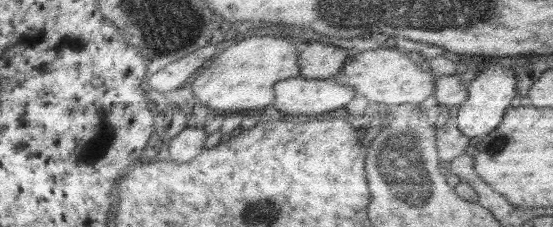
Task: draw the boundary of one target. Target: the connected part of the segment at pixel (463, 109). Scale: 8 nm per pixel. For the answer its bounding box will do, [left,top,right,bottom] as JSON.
[452,62,517,141]

